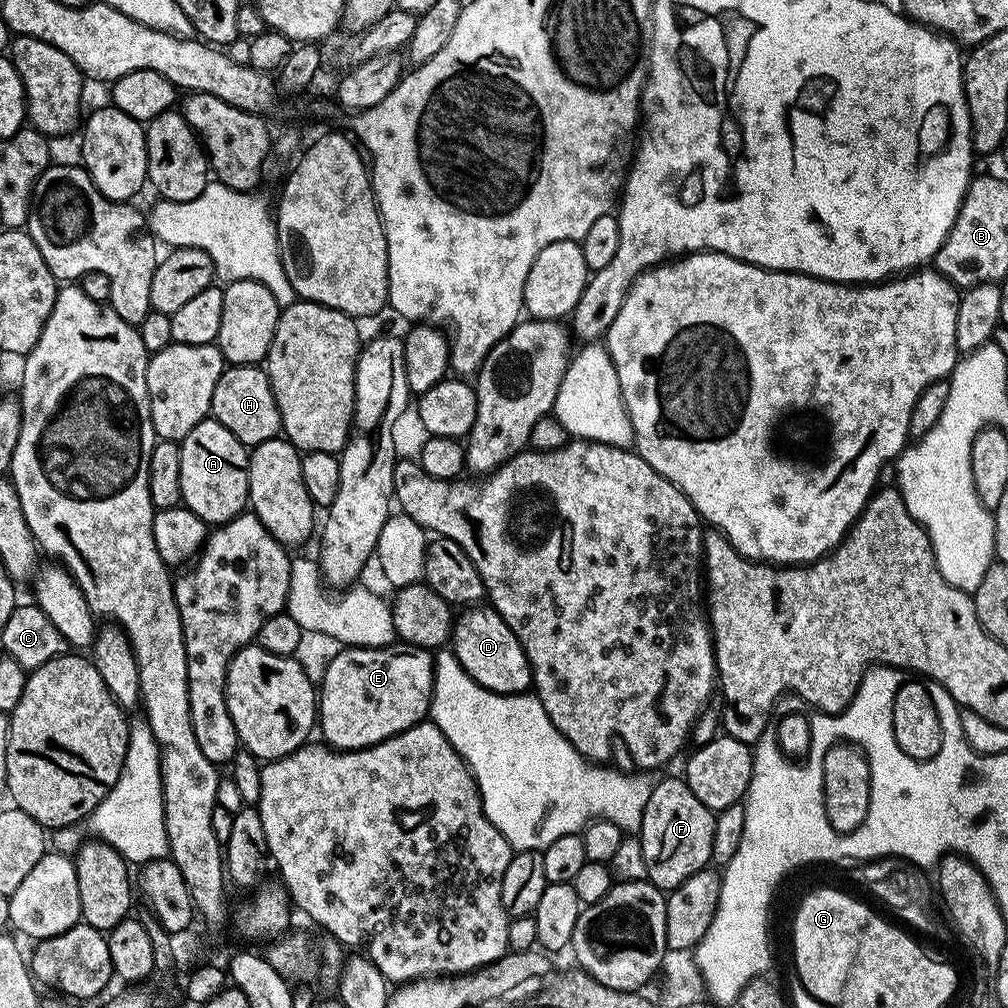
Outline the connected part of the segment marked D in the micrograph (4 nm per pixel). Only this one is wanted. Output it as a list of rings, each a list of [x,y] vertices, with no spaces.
[[[472,606],[455,617],[450,650],[458,658],[462,670],[486,690],[505,694],[524,694],[533,687],[532,667],[510,626],[491,606]]]

